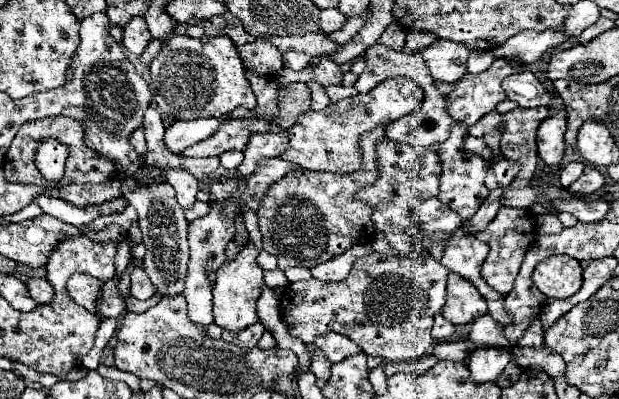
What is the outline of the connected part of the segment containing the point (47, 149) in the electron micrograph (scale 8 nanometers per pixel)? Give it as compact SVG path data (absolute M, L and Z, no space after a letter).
M45 137L43 143L35 149L35 167L41 171L43 177L47 179L61 179L65 171L65 161L67 161L67 151L59 139Z

